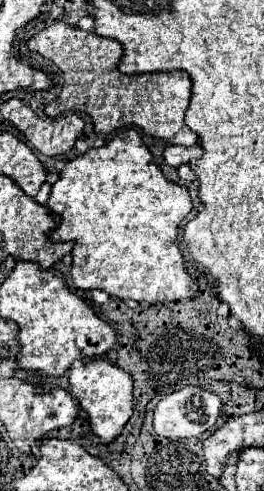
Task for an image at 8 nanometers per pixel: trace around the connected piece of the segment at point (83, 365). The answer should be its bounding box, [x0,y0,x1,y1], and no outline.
[68,358,132,444]

